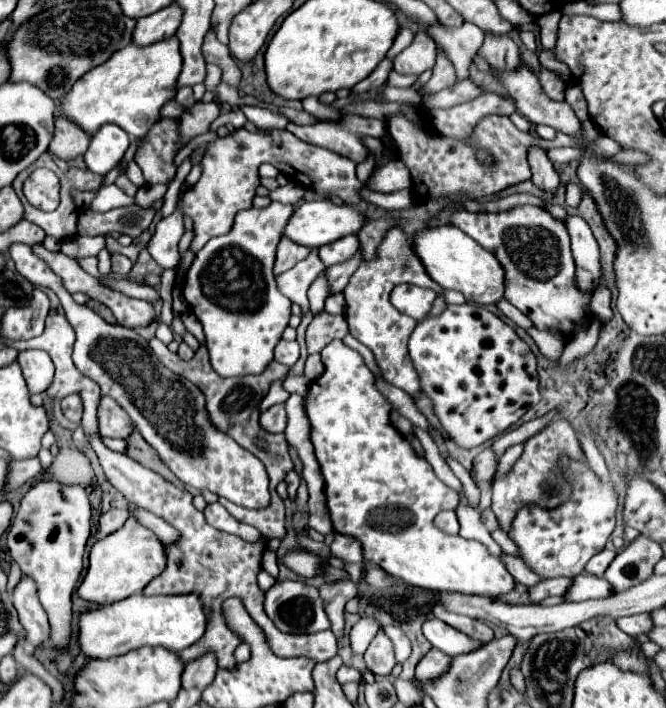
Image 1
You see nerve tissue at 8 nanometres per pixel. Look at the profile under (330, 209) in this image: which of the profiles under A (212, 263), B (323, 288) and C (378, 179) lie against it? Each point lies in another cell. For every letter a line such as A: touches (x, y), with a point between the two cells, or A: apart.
A: touches (286, 222)
B: apart
C: apart

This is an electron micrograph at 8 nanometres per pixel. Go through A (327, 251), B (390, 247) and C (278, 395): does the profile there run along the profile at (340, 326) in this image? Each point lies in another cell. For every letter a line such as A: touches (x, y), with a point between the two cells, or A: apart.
A: apart
B: touches (346, 322)
C: apart

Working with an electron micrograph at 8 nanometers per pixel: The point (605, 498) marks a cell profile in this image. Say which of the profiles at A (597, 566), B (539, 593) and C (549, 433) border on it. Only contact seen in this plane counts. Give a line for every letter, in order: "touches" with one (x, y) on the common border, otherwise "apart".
A: touches (592, 556)
B: touches (556, 577)
C: touches (563, 477)

